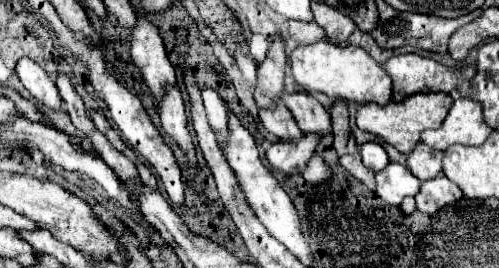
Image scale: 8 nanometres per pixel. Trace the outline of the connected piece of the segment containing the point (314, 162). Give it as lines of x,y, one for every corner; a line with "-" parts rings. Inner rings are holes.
314,154
314,156
310,158
310,162
308,162
306,170
302,172
302,176
304,176
304,180
306,180
306,182
318,184
318,182
322,182
322,180
330,178
330,170
328,170
328,166
324,164
324,160
322,160
318,154

